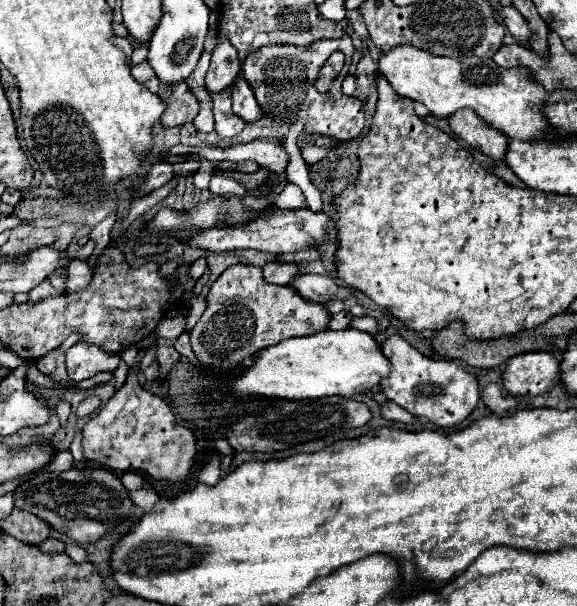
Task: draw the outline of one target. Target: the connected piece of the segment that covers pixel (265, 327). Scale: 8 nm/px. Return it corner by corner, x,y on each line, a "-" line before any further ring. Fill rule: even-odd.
237,264
227,268
211,284
207,294
207,310
189,332
189,336
193,352
201,364
205,368
227,374
257,350
275,346
287,338
309,336
325,330
329,316
331,314
323,304
303,300
291,286
267,284
263,280
261,268
251,264

